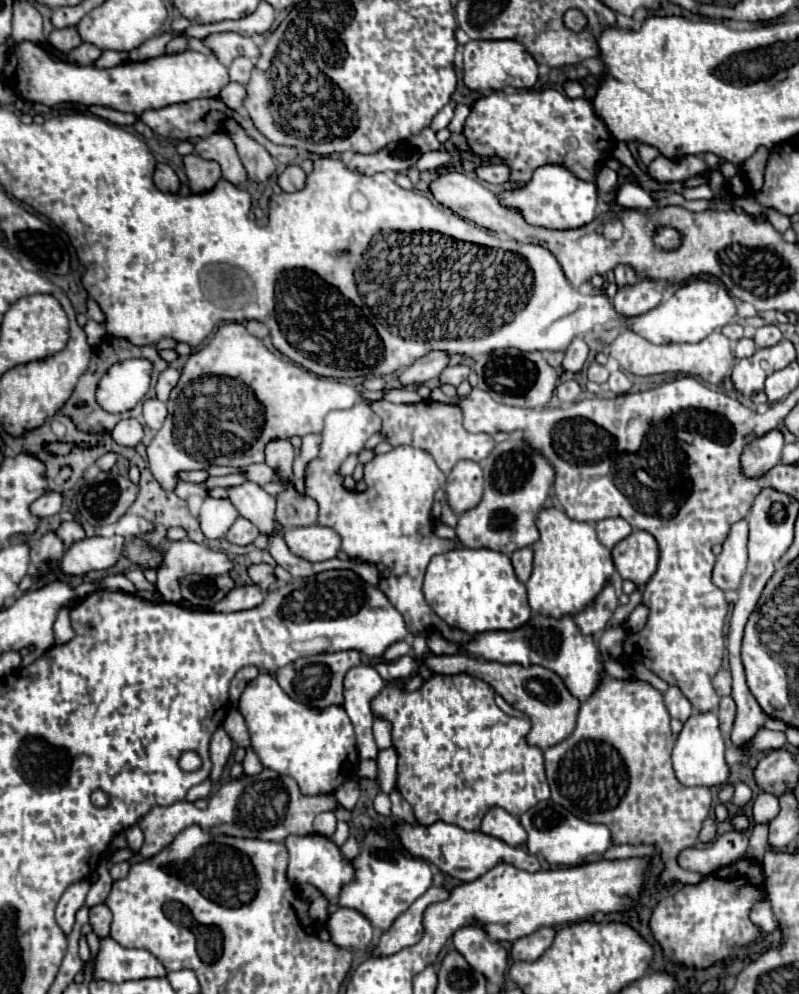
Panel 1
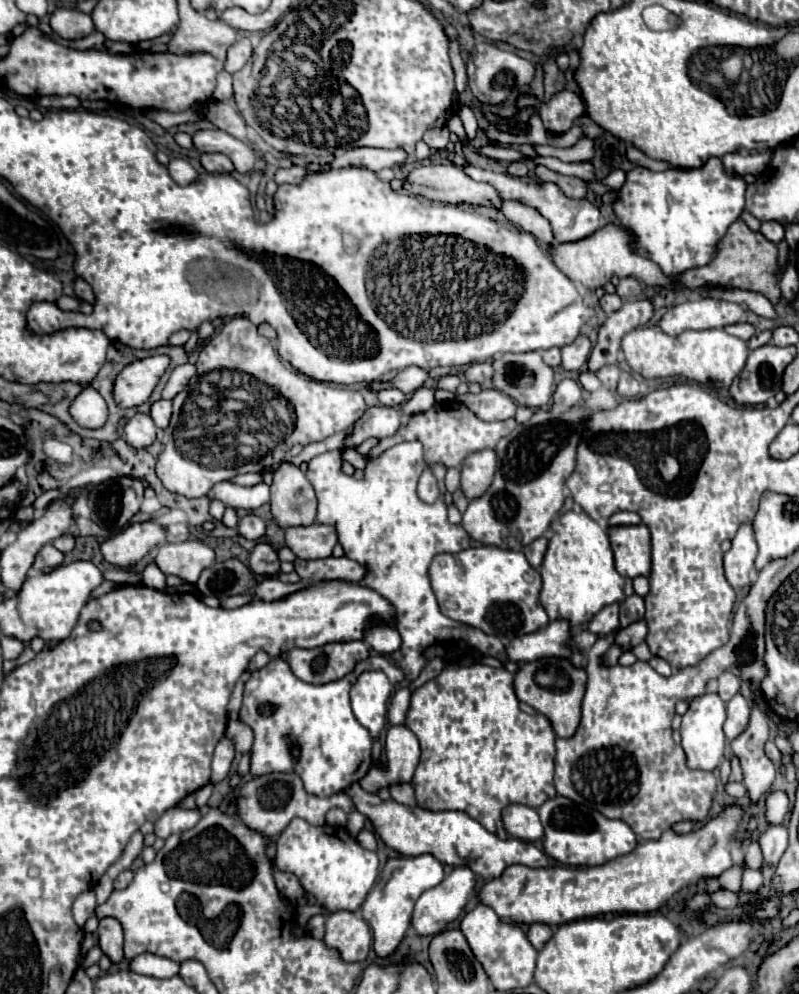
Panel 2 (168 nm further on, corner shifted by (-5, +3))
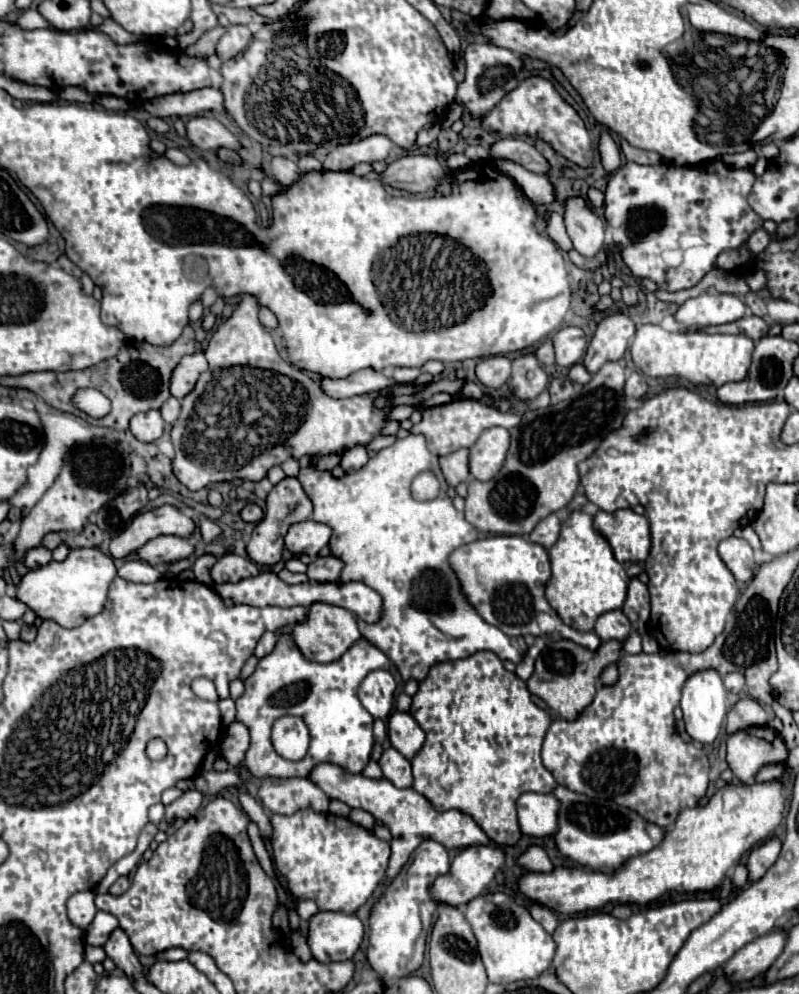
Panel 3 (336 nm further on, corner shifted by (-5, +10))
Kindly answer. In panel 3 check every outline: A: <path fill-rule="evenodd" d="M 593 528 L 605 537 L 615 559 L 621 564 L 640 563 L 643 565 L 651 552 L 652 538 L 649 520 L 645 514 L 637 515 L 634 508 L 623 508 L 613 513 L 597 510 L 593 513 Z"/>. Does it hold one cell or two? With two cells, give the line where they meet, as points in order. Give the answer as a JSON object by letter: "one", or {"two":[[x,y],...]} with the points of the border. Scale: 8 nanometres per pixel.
{"A":"one"}

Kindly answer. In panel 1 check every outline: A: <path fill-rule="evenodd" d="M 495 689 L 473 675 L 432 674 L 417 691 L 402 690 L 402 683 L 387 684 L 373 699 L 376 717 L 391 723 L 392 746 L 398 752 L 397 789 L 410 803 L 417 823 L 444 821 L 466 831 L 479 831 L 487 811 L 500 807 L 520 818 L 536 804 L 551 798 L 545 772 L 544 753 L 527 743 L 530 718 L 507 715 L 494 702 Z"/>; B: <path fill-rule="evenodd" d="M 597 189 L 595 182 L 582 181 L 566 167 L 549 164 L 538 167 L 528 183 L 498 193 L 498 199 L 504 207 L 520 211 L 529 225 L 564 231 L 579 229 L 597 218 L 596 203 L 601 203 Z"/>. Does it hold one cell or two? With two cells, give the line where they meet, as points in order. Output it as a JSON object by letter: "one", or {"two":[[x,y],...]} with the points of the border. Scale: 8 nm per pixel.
{"A":"one","B":"one"}

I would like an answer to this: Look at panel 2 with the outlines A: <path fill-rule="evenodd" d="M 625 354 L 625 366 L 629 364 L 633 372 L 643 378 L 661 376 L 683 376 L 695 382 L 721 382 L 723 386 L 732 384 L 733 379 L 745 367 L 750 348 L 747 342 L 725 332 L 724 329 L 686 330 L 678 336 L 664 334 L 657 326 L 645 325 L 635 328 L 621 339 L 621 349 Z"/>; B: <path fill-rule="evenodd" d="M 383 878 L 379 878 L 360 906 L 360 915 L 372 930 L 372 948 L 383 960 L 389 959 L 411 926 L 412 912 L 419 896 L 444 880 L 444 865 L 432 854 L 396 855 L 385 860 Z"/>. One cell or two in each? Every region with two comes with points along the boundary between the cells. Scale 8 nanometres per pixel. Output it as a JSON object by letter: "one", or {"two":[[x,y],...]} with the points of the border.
{"A":"one","B":"one"}

